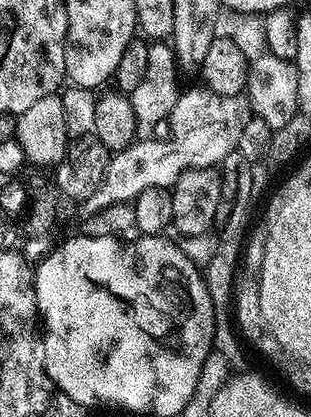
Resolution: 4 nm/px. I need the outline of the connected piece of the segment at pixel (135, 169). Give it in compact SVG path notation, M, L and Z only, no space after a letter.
M204 88L189 90L185 95L178 97L173 105L173 111L169 113L167 127L169 126L169 138L161 139L161 136L134 140L127 148L116 151L110 157L107 164L107 172L99 184L99 188L89 197L87 203L90 211L102 210L107 206L113 206L116 202L132 203L147 188L172 188L179 180L184 170L203 168L204 166L216 167L228 154L237 149L239 132L243 125L241 118L240 97L224 98L215 92Z

